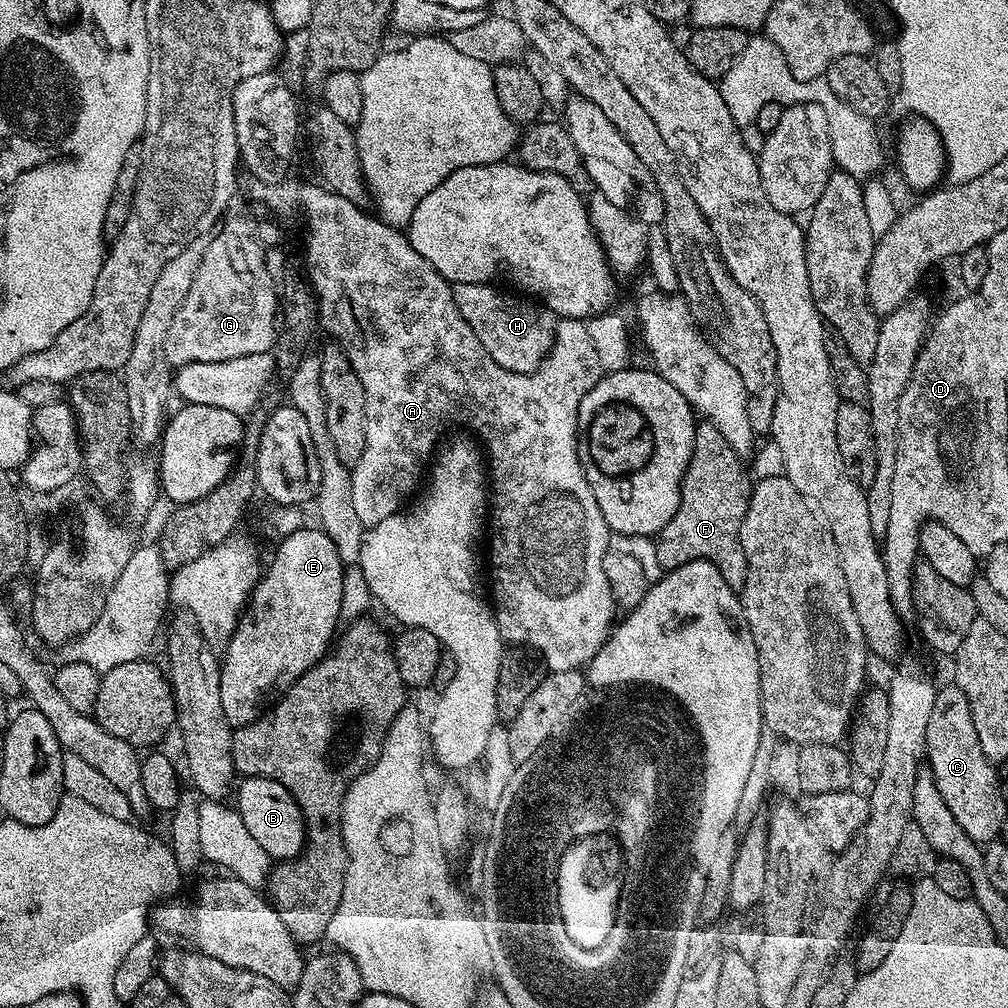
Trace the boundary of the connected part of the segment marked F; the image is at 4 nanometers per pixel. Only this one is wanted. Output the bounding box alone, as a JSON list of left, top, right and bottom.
[656,423,753,590]

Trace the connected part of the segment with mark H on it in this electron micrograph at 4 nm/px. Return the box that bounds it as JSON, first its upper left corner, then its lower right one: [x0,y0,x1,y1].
[452,283,558,372]

